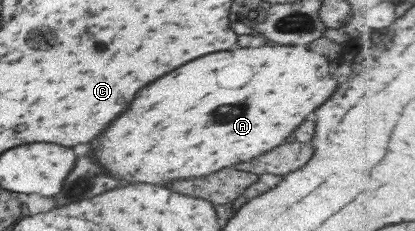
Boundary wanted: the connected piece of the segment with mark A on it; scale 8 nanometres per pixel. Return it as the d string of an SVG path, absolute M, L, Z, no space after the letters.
M268 44L268 46L260 46L260 48L238 48L234 52L226 50L226 52L212 52L208 56L202 56L198 60L190 60L188 64L182 64L180 68L168 72L166 76L160 76L158 80L146 84L146 88L140 88L140 92L134 94L134 100L128 104L126 112L122 112L116 120L110 122L110 126L96 138L96 144L92 144L92 156L94 160L98 160L98 164L114 178L124 178L126 182L146 182L146 184L154 184L162 186L170 180L178 180L178 178L196 178L196 176L208 176L220 168L238 164L242 160L250 160L254 156L264 154L266 150L278 146L284 142L284 138L288 134L292 134L292 130L304 120L306 114L310 114L312 110L316 110L328 96L330 92L334 92L336 82L330 78L330 66L328 62L318 56L316 52L310 52L302 45L280 45Z

